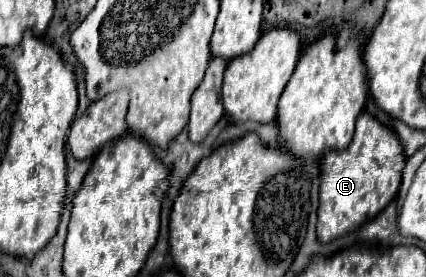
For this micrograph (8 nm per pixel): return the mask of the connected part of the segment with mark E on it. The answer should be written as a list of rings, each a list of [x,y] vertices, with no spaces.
[[[362,112],[356,120],[356,132],[350,146],[342,150],[330,150],[324,154],[320,206],[318,206],[318,240],[322,244],[344,236],[360,224],[376,218],[396,196],[406,156],[398,136],[380,124],[368,112]]]

